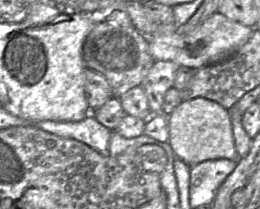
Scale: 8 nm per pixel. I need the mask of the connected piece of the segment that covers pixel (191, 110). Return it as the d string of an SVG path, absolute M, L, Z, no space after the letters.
M202 97L182 101L168 116L168 127L168 143L174 151L174 160L176 157L179 157L186 164L192 166L206 160L226 158L238 161L240 158L235 148L229 110L225 109L215 101Z

